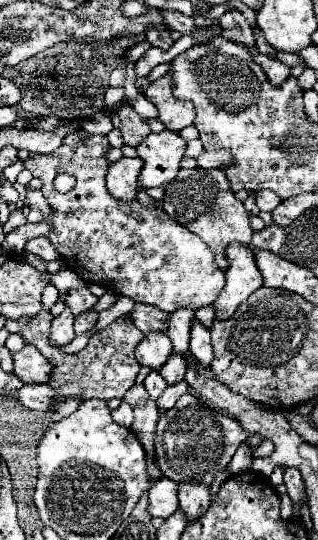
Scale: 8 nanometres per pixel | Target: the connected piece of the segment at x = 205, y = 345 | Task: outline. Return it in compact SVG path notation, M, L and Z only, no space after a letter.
M194 320L192 326L192 340L190 340L190 354L202 364L210 366L214 354L212 354L212 340L210 340L210 330L206 330L198 320Z

